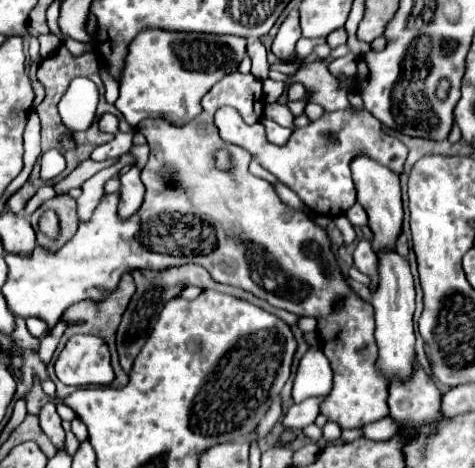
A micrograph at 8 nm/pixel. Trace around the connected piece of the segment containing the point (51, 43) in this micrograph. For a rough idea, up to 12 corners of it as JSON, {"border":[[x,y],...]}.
{"border":[[53,34],[39,35],[40,52],[48,57],[59,48],[59,39]]}

